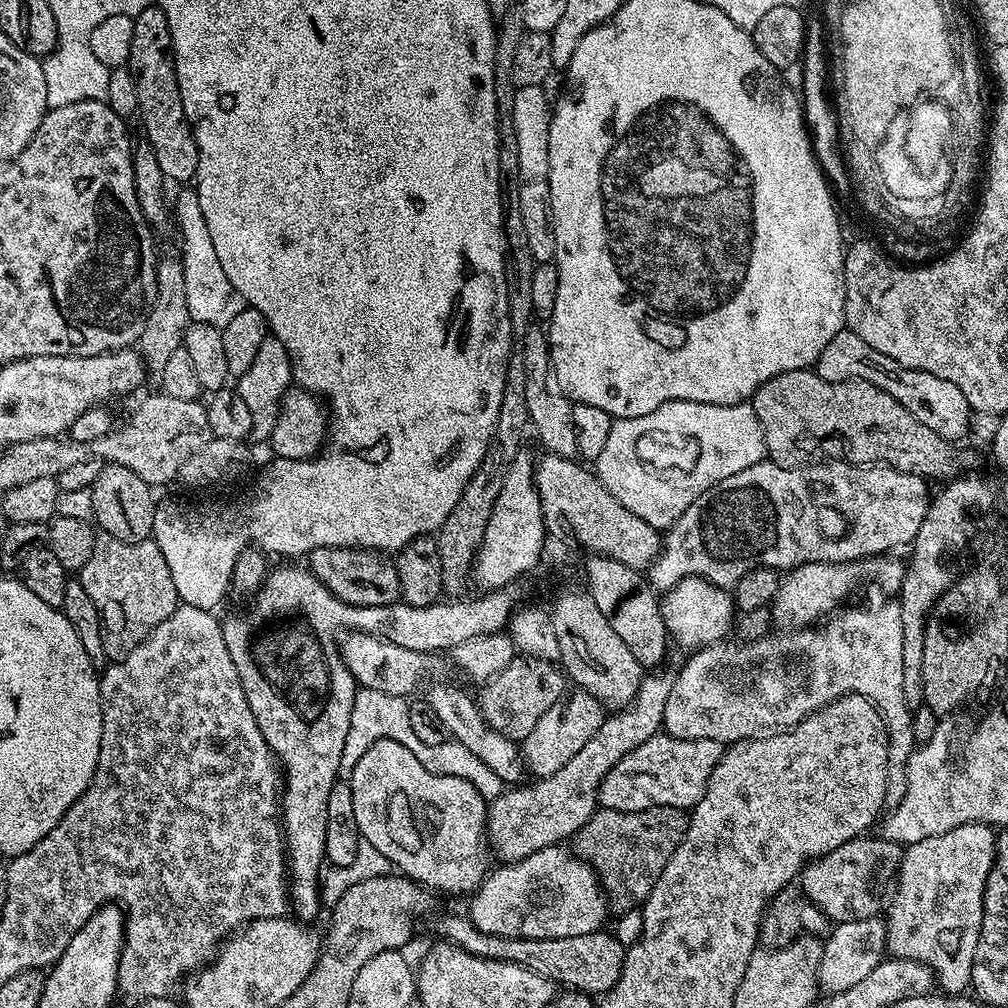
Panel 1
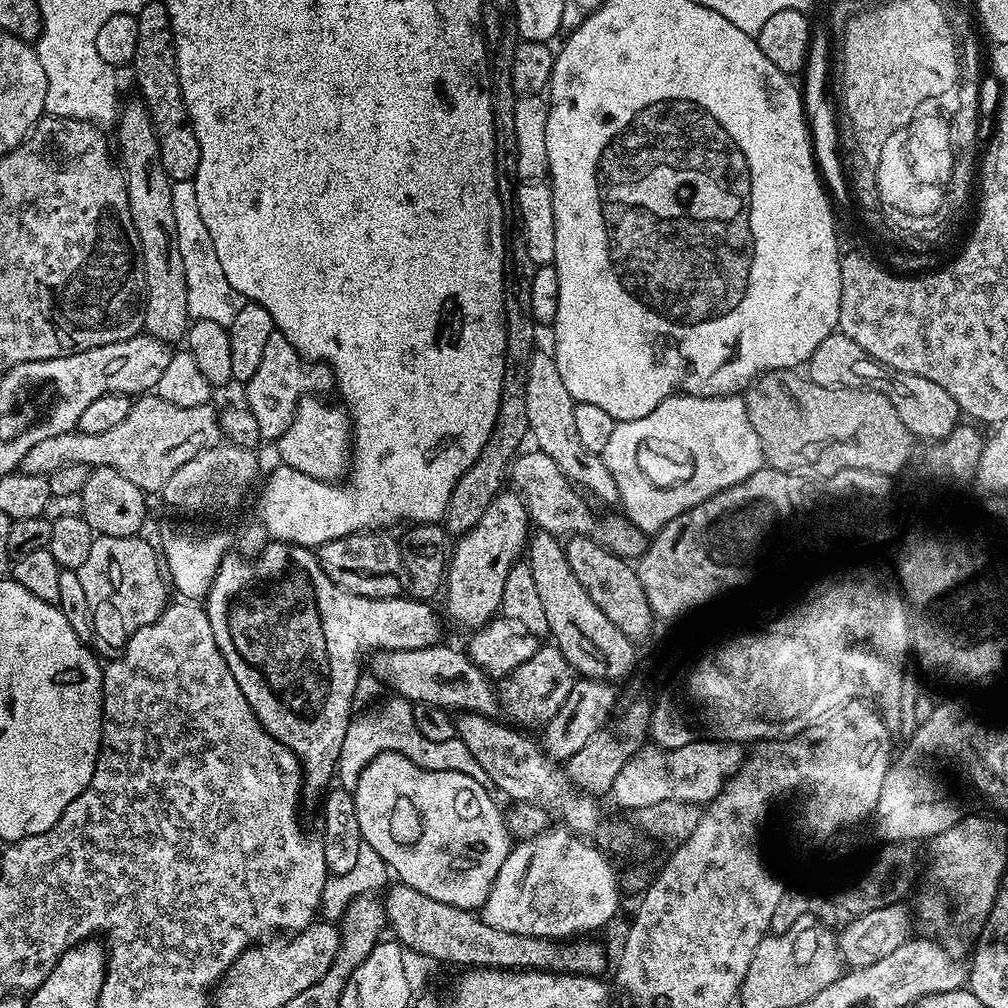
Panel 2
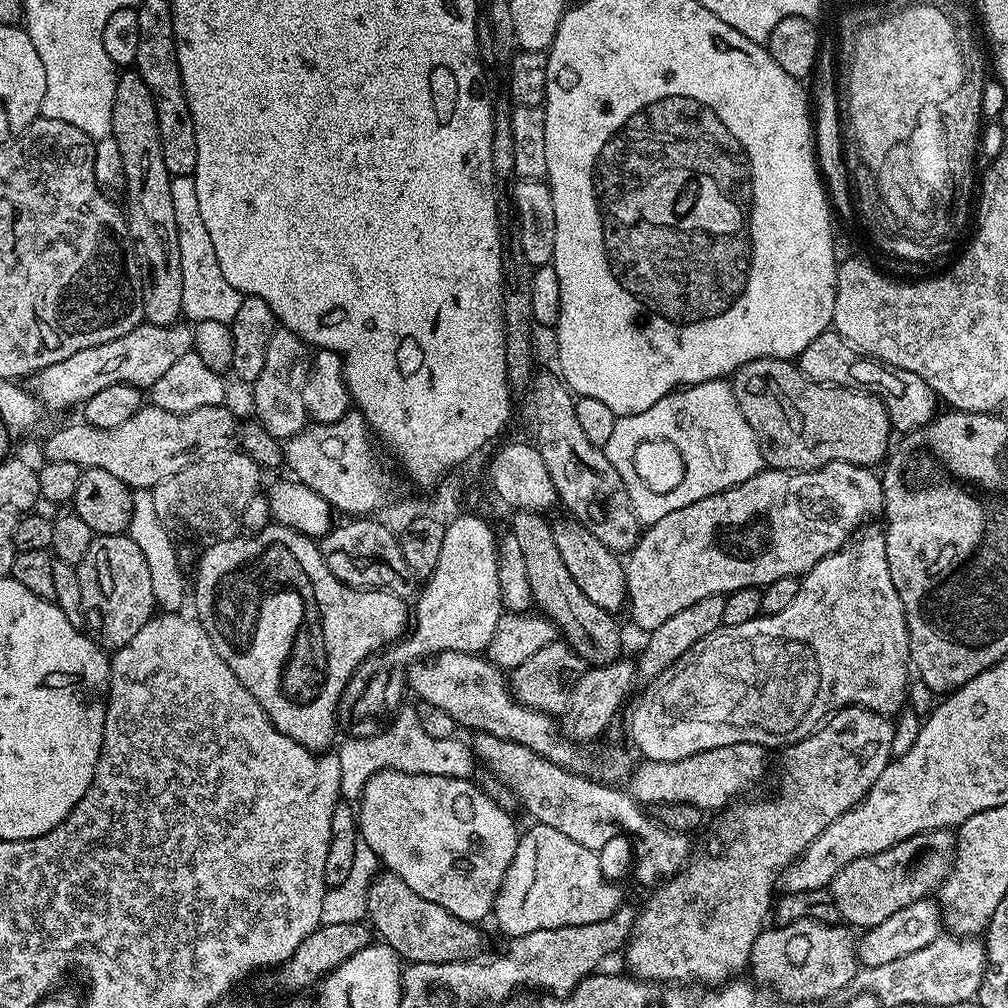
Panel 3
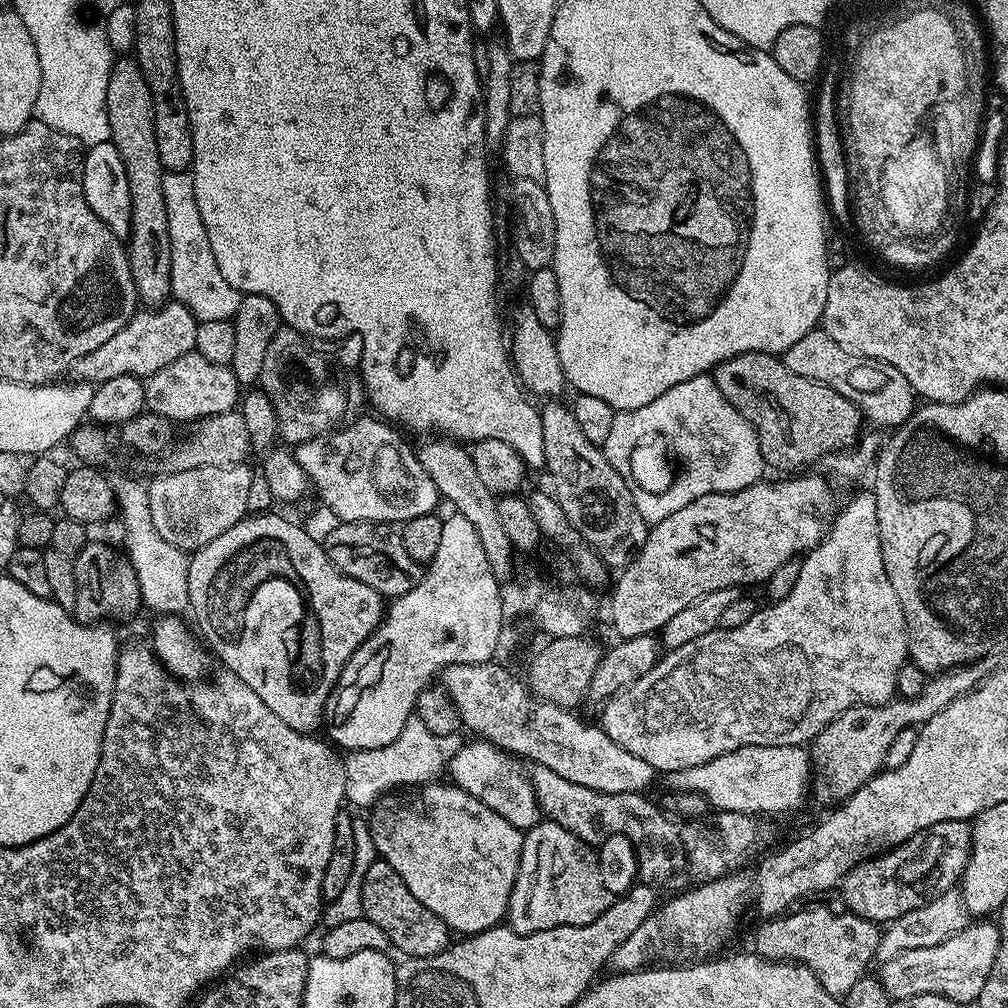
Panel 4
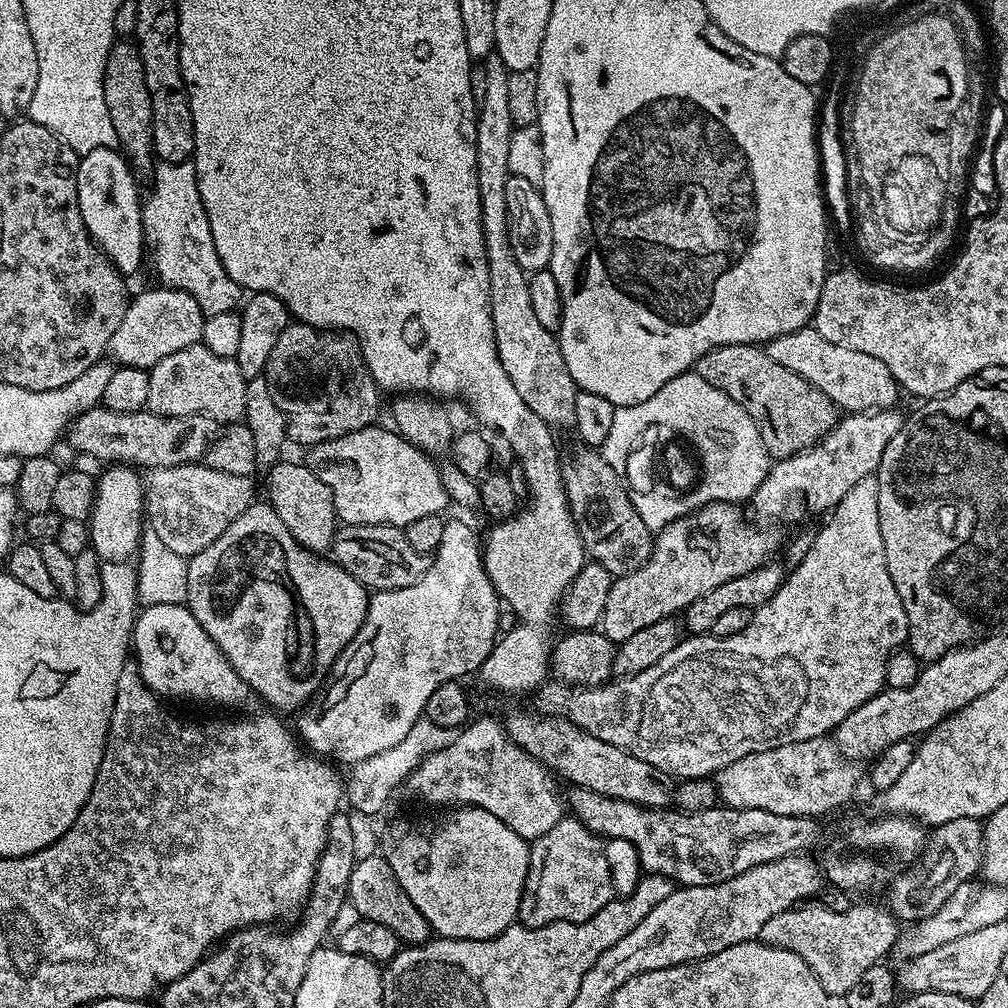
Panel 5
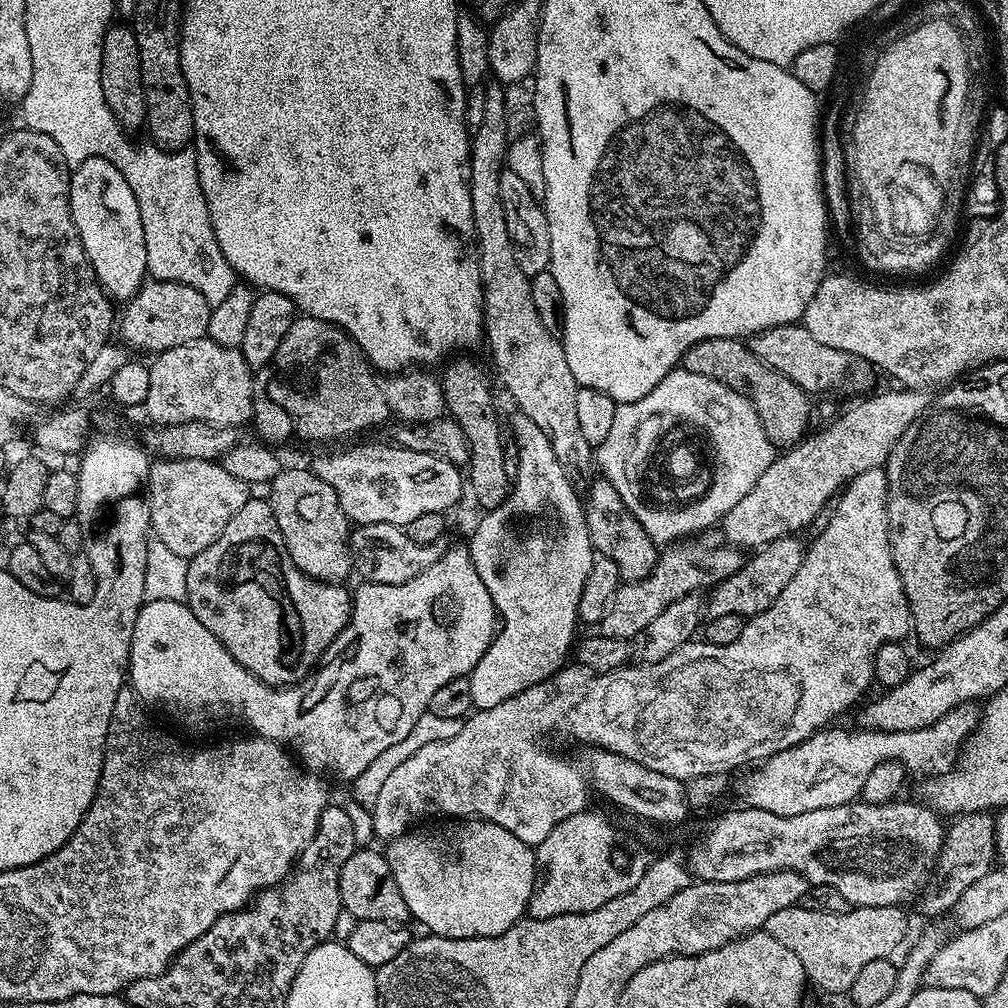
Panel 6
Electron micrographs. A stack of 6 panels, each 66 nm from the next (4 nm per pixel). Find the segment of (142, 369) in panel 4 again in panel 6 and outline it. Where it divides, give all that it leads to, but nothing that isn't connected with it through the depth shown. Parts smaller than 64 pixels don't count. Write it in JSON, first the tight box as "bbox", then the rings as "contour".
{"bbox":[118,279,213,354],"contour":[[[149,279],[131,300],[123,305],[124,317],[118,320],[118,336],[127,347],[159,354],[186,342],[203,340],[208,335],[213,305],[182,282]]]}

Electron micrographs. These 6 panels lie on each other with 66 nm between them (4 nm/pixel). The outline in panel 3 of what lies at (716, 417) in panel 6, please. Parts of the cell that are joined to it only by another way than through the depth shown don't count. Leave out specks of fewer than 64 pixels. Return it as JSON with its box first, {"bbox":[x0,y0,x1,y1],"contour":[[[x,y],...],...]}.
{"bbox":[632,379,765,526],"contour":[[[727,379],[711,380],[701,384],[690,384],[677,388],[675,392],[666,394],[650,406],[650,422],[658,422],[658,412],[706,412],[710,420],[704,420],[698,426],[708,426],[708,458],[704,462],[688,462],[688,476],[684,476],[684,484],[672,492],[672,496],[646,496],[642,494],[642,504],[632,504],[633,512],[641,525],[647,526],[666,518],[666,514],[674,514],[674,510],[682,510],[682,506],[690,506],[690,502],[698,502],[707,496],[724,492],[728,488],[746,482],[746,478],[754,478],[765,467],[764,459],[758,446],[758,438],[754,430],[750,430],[750,422],[742,418],[742,410],[738,410],[738,402],[732,393],[732,385]]]}

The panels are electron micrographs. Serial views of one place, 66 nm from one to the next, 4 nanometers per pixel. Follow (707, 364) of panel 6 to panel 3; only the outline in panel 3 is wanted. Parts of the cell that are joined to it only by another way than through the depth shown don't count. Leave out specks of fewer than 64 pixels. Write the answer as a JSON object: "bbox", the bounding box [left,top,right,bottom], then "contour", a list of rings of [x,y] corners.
{"bbox":[730,358,894,472],"contour":[[[774,358],[746,362],[738,371],[732,373],[730,383],[734,398],[738,402],[738,410],[742,410],[742,418],[750,422],[750,430],[754,430],[760,453],[769,468],[813,472],[816,468],[824,468],[827,464],[838,462],[876,466],[890,451],[894,429],[888,421],[888,412],[879,396],[867,390],[857,390],[852,386],[819,384],[803,376],[792,360]]]}

